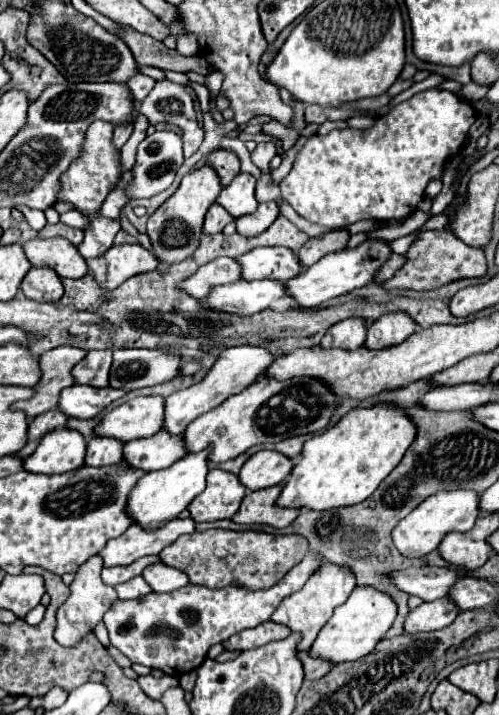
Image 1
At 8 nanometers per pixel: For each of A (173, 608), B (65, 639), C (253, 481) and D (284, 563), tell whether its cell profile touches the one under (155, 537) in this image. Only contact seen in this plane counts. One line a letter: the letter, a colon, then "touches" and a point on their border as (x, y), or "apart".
A: apart
B: touches (101, 560)
C: apart
D: touches (176, 540)

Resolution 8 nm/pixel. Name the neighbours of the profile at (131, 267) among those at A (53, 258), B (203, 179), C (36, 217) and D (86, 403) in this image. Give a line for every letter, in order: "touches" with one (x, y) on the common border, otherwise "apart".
A: touches (87, 266)
B: touches (156, 257)
C: apart
D: apart

